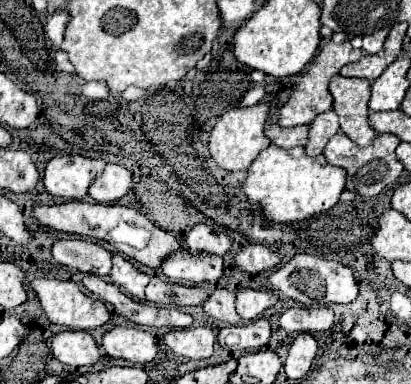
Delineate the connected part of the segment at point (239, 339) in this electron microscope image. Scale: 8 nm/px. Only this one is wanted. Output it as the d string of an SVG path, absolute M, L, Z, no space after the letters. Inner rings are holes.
M264 318L240 324L240 326L226 326L218 332L218 342L226 350L240 350L240 352L250 352L256 348L262 348L268 344L270 338L270 322Z

